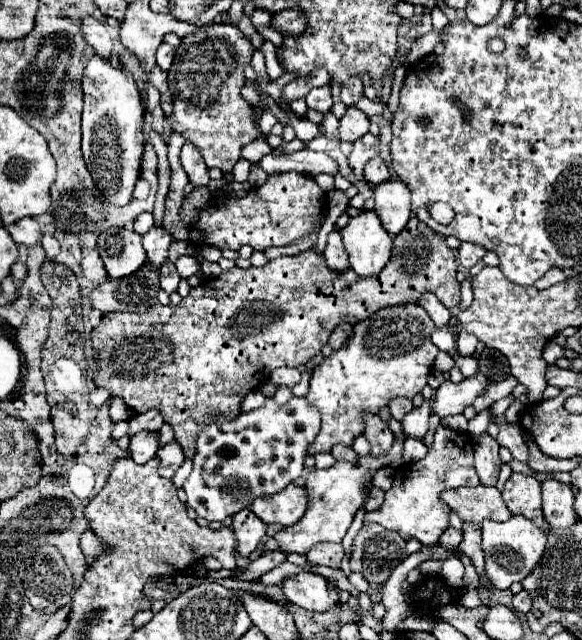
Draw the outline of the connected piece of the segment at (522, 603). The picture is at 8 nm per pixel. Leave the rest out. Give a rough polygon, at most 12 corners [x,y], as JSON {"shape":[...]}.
{"shape":[[527,590],[513,596],[513,608],[525,614],[531,610]]}

